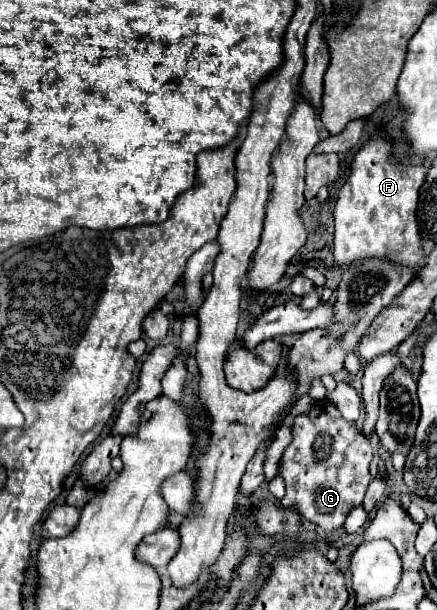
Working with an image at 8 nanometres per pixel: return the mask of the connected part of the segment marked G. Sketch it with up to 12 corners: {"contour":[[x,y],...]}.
{"contour":[[331,401],[295,419],[281,459],[295,505],[327,533],[363,503],[373,449]]}

